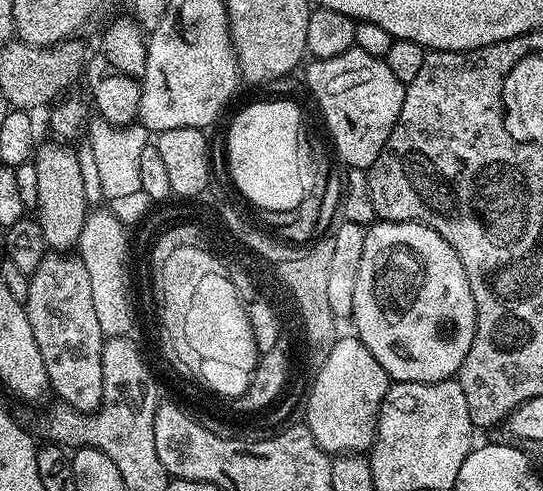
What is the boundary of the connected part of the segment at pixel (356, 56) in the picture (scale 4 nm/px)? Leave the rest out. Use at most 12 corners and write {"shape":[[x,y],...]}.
{"shape":[[355,48],[309,61],[345,167],[367,171],[405,83]]}

